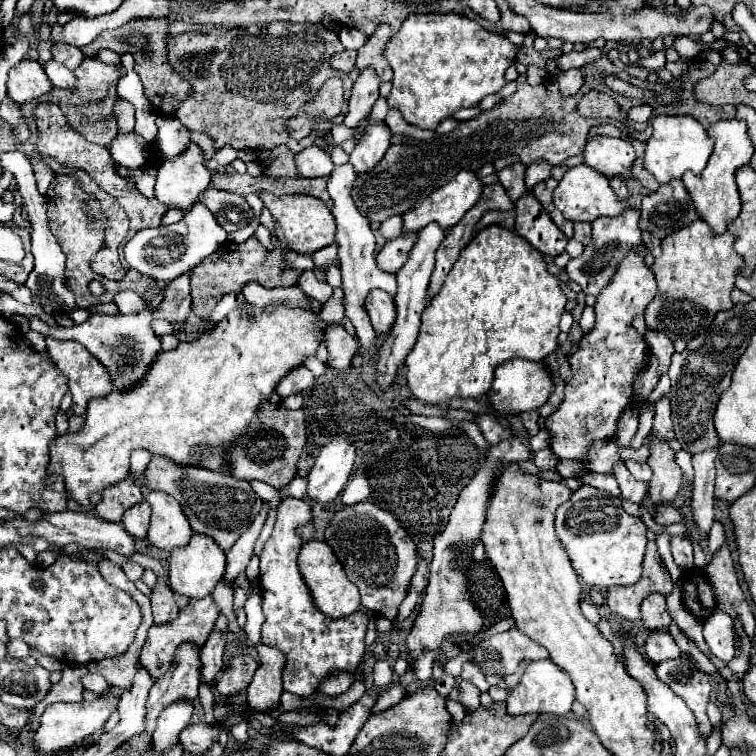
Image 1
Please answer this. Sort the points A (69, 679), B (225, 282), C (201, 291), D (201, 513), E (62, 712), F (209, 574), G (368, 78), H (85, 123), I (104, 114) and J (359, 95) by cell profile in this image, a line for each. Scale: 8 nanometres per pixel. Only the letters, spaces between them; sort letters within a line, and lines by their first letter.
A
B C
D
E
F
G J
H I

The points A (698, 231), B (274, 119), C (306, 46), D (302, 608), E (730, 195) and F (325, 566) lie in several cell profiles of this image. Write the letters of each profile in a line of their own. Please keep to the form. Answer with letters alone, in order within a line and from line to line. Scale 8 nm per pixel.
A
B C
D
E
F

